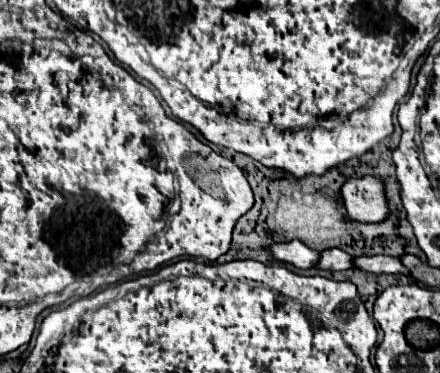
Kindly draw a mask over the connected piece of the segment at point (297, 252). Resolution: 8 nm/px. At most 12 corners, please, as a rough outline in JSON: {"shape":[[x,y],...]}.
{"shape":[[302,241],[268,249],[278,261],[298,269],[316,267],[320,253]]}

